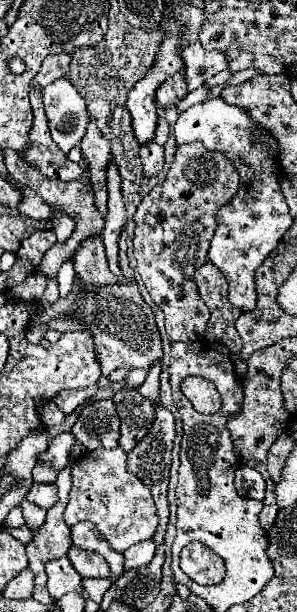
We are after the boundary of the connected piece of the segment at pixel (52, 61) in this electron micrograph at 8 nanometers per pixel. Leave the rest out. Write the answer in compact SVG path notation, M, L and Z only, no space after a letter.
M57 53L57 55L45 57L45 61L43 61L43 65L41 65L41 71L39 71L39 73L35 75L35 79L31 81L33 93L29 95L29 99L31 99L31 107L33 107L35 115L43 115L43 101L41 101L41 91L43 91L43 87L47 87L47 85L53 83L55 79L63 77L63 75L67 73L69 61L71 61L71 55L69 55L69 53Z

